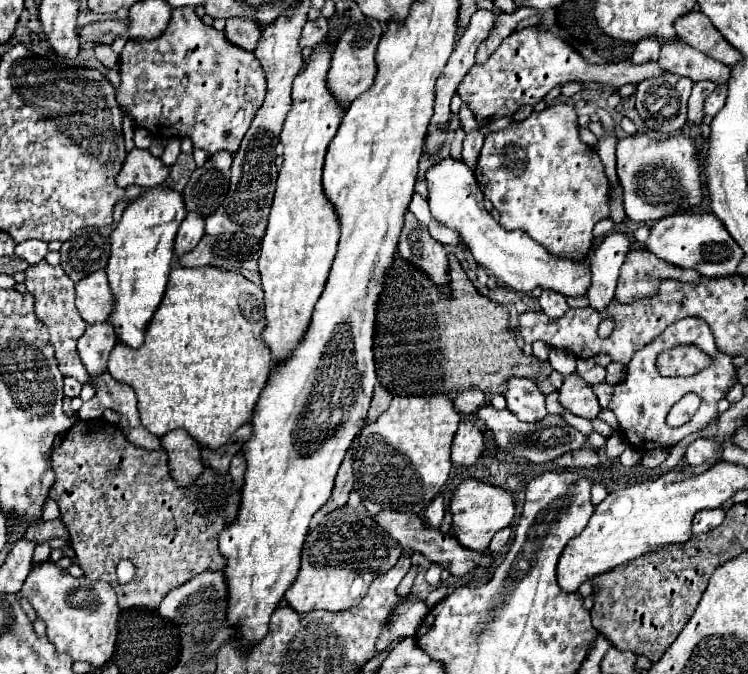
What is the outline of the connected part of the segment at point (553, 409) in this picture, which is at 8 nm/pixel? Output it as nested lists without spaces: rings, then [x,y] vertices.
[[[554,391],[548,394],[545,398],[545,405],[549,414],[560,415],[563,412],[563,407],[558,400],[558,392]]]

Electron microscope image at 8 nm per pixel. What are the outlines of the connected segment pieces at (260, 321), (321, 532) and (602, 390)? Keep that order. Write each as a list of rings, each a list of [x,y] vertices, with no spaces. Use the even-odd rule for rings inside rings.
[[[214,266],[171,270],[165,296],[145,328],[145,342],[139,348],[117,344],[109,356],[109,374],[129,384],[139,402],[141,424],[155,436],[163,436],[175,428],[185,428],[201,446],[219,448],[231,434],[249,422],[253,408],[265,388],[271,372],[271,354],[261,340],[265,324],[263,290],[237,272]]]
[[[343,506],[331,512],[305,540],[301,570],[285,592],[285,600],[297,612],[309,610],[347,610],[365,596],[375,574],[387,572],[399,558],[399,544],[391,540],[371,518],[365,506],[355,510]]]
[[[601,382],[601,384],[595,384],[595,386],[593,386],[593,392],[597,394],[601,408],[607,408],[607,404],[609,404],[609,400],[611,400],[611,394],[613,394],[613,386],[607,384],[607,382]]]

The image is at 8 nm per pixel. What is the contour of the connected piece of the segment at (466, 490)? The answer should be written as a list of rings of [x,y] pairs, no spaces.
[[[473,478],[461,482],[455,488],[449,508],[453,514],[451,526],[455,532],[455,538],[459,540],[461,546],[471,548],[475,552],[487,552],[487,546],[489,546],[491,538],[495,536],[495,532],[511,526],[511,522],[515,518],[515,500],[507,490],[503,490],[499,486],[485,484],[481,480],[473,480]]]

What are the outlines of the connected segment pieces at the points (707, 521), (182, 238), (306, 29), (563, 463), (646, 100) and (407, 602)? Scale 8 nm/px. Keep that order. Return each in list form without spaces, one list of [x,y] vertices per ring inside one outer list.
[[[713,508],[713,510],[699,510],[695,516],[693,516],[693,522],[691,522],[691,530],[693,534],[701,534],[701,532],[709,532],[711,528],[719,526],[725,518],[725,510],[721,508]]]
[[[189,212],[181,222],[175,238],[175,256],[179,256],[179,252],[187,252],[187,248],[195,248],[195,244],[203,238],[203,234],[205,234],[205,216],[201,216],[199,212]]]
[[[319,16],[317,20],[309,20],[305,26],[303,26],[303,32],[301,32],[301,48],[305,46],[315,46],[317,42],[321,42],[325,38],[329,30],[329,18],[325,16]]]
[[[573,450],[569,454],[563,454],[555,460],[561,468],[601,468],[599,458],[593,450]]]
[[[661,74],[657,78],[647,78],[641,84],[637,84],[637,90],[635,90],[637,106],[635,108],[639,116],[649,124],[651,130],[671,134],[687,122],[687,100],[691,94],[691,86],[693,86],[691,78],[675,76],[675,74]]]
[[[413,596],[401,598],[399,608],[391,616],[391,622],[387,624],[387,628],[383,628],[383,636],[379,636],[377,652],[385,650],[395,638],[413,636],[417,632],[419,624],[423,622],[425,614],[427,614],[425,602],[421,602],[421,600],[413,598]]]

